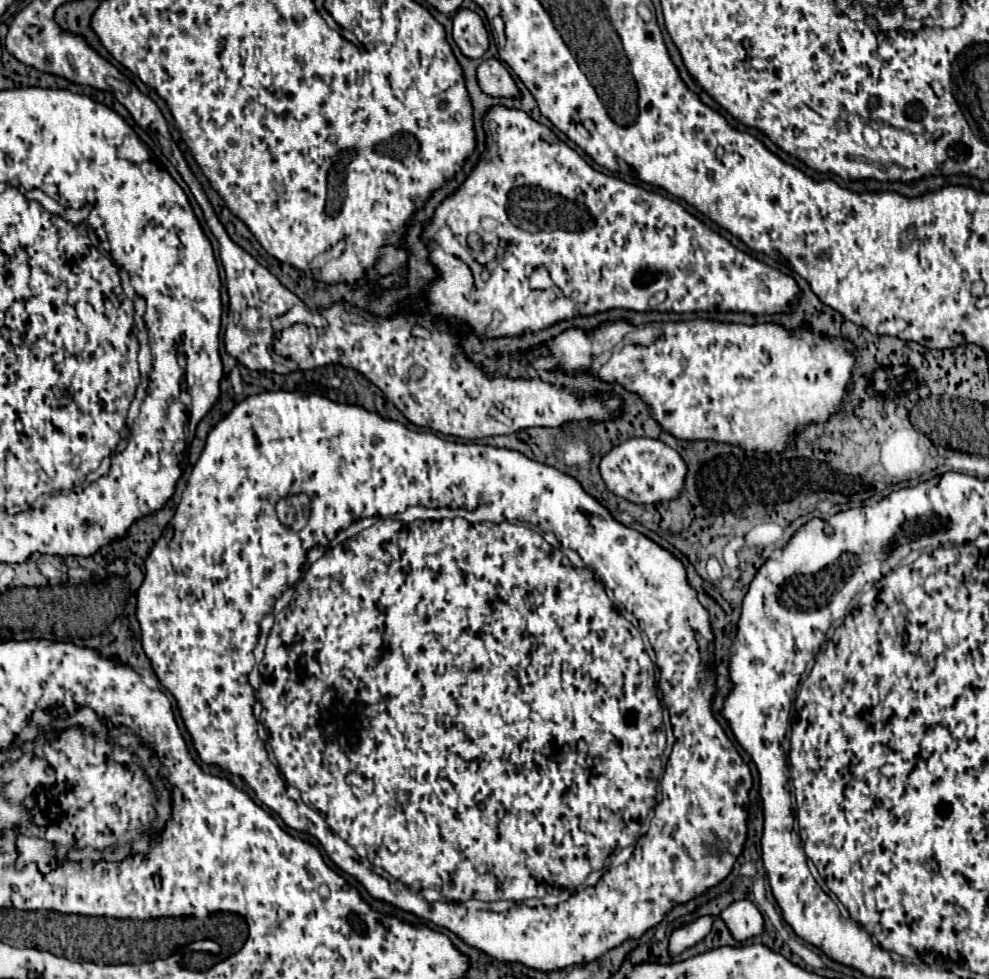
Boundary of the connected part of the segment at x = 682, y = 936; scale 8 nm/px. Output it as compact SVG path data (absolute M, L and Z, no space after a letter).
M699 916L679 928L675 928L669 936L669 954L673 958L678 956L686 948L700 942L711 930L711 920L715 916Z

